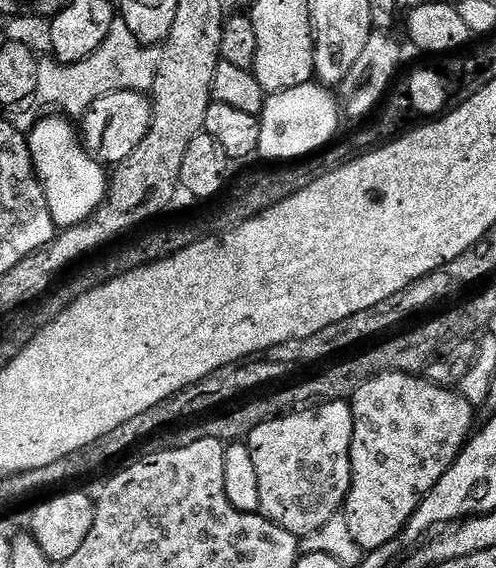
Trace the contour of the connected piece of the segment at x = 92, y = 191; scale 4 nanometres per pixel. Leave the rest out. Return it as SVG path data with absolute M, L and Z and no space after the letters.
M63 117L43 119L27 135L27 148L35 166L35 175L45 193L49 213L56 228L84 223L107 198L109 175L104 164L87 154L80 136Z

